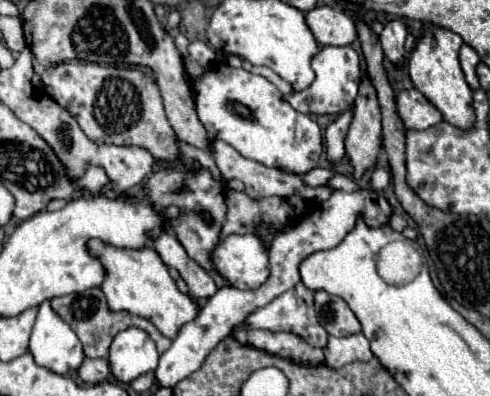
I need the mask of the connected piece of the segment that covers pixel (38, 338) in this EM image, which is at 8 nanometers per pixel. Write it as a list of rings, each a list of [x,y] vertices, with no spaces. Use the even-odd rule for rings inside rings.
[[[44,301],[38,309],[30,337],[30,353],[40,367],[60,375],[78,371],[86,357],[80,339],[70,325],[52,311],[50,301]]]

